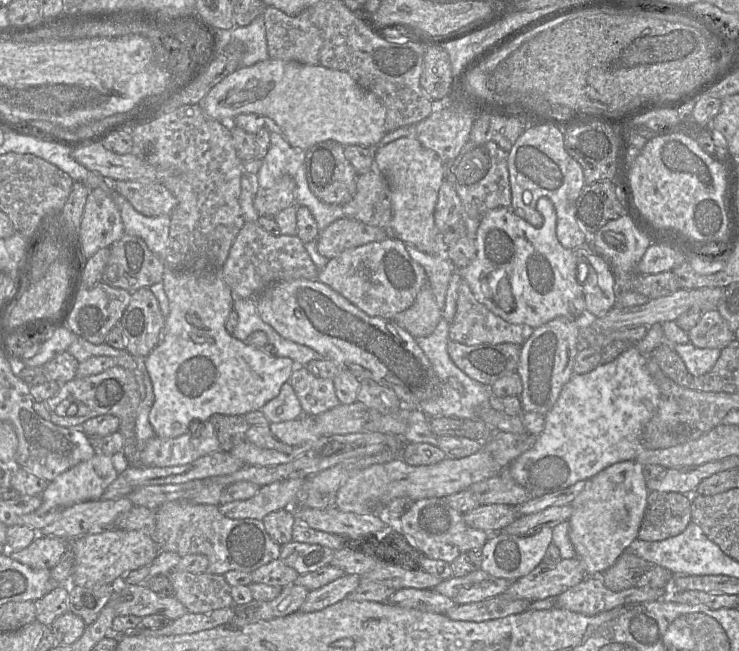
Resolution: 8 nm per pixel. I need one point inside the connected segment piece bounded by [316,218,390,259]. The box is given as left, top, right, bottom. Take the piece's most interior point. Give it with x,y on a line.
342,234

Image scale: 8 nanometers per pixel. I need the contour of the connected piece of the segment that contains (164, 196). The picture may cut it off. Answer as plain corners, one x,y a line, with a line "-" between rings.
116,180
113,189
123,195
138,212
148,217
171,216
177,206
176,197
159,182

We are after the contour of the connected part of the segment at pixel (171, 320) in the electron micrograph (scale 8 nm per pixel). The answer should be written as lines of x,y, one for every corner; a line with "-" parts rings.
165,267
162,283
169,301
169,315
165,318
162,338
152,352
144,359
150,377
154,402
149,412
149,423
155,436
174,439
199,424
206,422
215,414
244,416
259,411
276,398
281,387
294,371
290,358
269,355
260,348
241,342
226,330
226,321
233,310
233,296
220,272
178,271

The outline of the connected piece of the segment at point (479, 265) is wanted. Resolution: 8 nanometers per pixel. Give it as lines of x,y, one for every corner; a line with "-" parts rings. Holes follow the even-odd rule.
541,197
536,209
543,218
540,227
516,215
511,207
488,211
480,220
474,240
477,249
475,259
456,271
468,282
476,300
508,323
535,329
558,317
589,319
583,287
577,278
577,256
573,249
563,247
556,236
555,207
547,197
-
493,271
506,272
514,297
511,312
503,311
495,302
497,287
490,287
487,281

